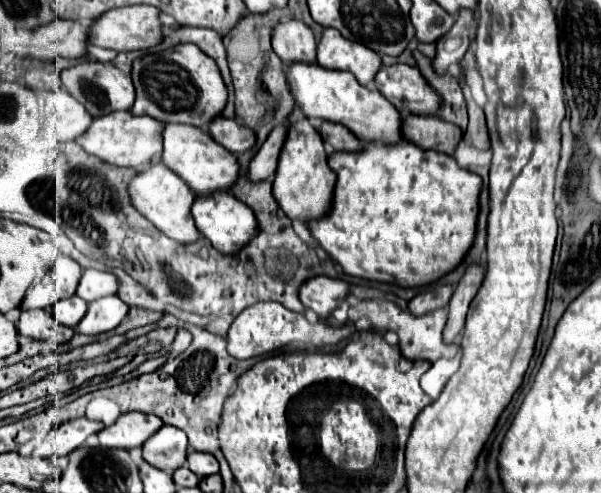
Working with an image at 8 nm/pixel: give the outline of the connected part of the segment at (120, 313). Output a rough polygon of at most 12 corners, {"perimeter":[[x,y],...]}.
{"perimeter":[[119,296],[89,304],[77,330],[103,334],[121,324],[129,306]]}

